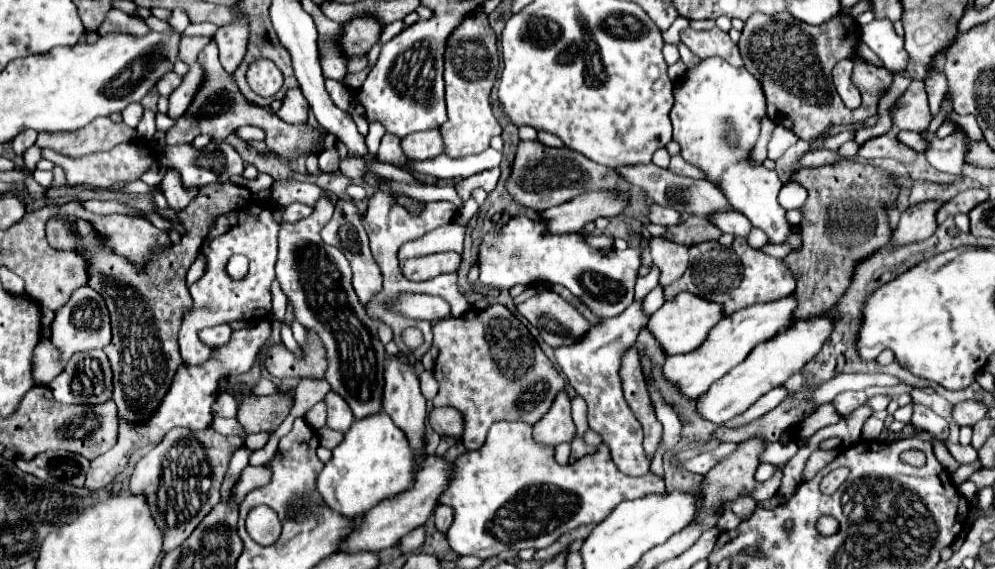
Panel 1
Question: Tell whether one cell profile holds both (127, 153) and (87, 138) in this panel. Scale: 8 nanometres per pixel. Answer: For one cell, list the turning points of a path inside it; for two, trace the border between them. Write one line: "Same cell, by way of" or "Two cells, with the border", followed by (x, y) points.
Two cells, with the border (42, 149), (52, 149), (64, 156), (77, 158), (96, 152), (110, 151), (120, 144), (137, 141)

